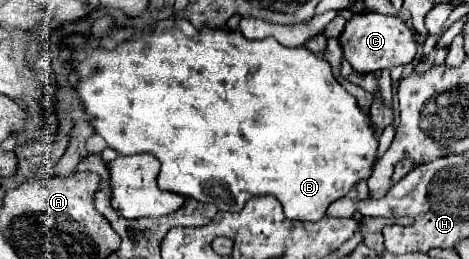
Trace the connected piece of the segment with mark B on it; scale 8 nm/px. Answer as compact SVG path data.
M101 17L101 19L97 19L95 23L93 23L93 37L71 37L71 39L67 39L69 43L71 43L71 47L75 49L75 51L85 51L87 53L87 57L85 57L85 61L75 61L73 63L73 69L81 75L81 81L79 81L79 87L77 87L77 93L79 93L79 97L81 97L81 101L83 101L83 107L85 107L85 111L89 113L89 115L93 115L95 117L95 121L91 123L93 125L93 129L95 129L95 133L99 133L105 141L107 141L107 145L111 147L111 149L115 149L119 155L135 155L135 153L151 153L151 155L155 155L157 159L159 159L159 163L161 163L161 173L159 173L159 189L163 189L163 191L173 191L173 193L179 193L179 195L185 195L185 197L193 197L193 199L197 199L197 201L203 201L203 203L213 203L213 205L217 205L219 207L219 211L241 211L243 209L243 205L247 203L247 199L251 199L251 197L255 197L255 195L273 195L281 205L283 205L283 211L285 211L285 215L287 215L287 219L291 219L291 221L319 221L323 215L325 215L325 211L327 211L327 207L333 203L333 201L337 201L339 197L343 197L343 195L347 195L349 193L349 189L351 187L355 187L359 181L363 181L363 179L367 179L371 173L373 173L373 165L375 165L375 161L377 161L377 139L375 139L375 127L373 127L373 123L371 123L371 119L369 119L369 115L367 113L363 113L359 107L357 107L357 99L353 97L353 95L349 95L339 83L337 83L337 79L333 77L333 73L331 73L331 65L323 59L323 57L319 57L319 55L315 55L315 53L311 53L307 47L285 47L285 45L281 45L277 39L273 39L273 37L265 37L265 39L255 39L255 41L249 41L249 39L245 39L239 31L225 31L225 29L203 29L203 31L197 31L189 21L183 21L183 19L165 19L165 21L161 21L159 25L157 25L157 31L155 33L145 33L145 37L141 37L141 39L135 39L135 41L131 41L131 43L121 43L117 49L91 49L91 45L87 45L87 43L91 43L93 39L97 39L97 37L101 37L101 35L105 35L105 33L109 33L113 29L113 19L111 17Z

